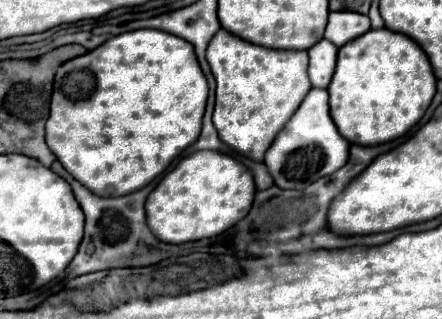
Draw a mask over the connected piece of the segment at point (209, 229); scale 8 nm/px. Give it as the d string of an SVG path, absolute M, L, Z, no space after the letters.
M200 150L182 158L146 200L146 224L158 242L184 244L214 238L242 220L252 206L256 188L252 174L228 154Z

